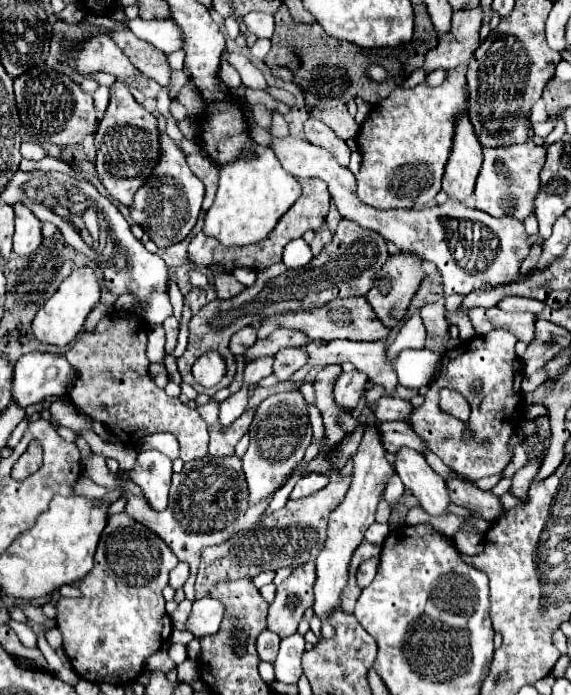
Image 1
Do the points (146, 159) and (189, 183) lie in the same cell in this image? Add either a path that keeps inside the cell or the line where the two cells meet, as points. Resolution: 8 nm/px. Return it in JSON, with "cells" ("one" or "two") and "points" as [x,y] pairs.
{"cells":"two","points":[[130,207],[138,187],[141,187],[142,183],[149,178],[160,158],[160,130],[158,129],[160,125]]}

